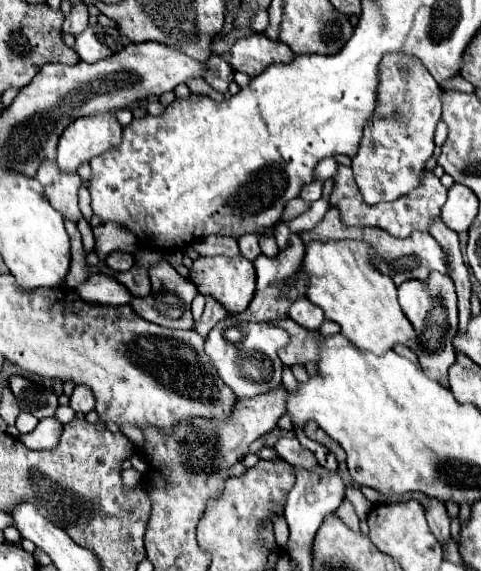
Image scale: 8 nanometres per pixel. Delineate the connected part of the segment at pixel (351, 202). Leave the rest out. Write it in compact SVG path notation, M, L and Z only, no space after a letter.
M337 165L337 173L333 177L335 185L333 185L333 193L329 197L329 203L335 205L339 211L341 211L341 221L347 223L349 227L351 225L371 225L371 227L379 227L379 229L385 229L389 235L393 237L407 237L411 235L413 231L427 231L429 229L429 223L439 217L441 213L441 207L445 203L445 197L447 197L447 189L441 185L441 181L431 173L431 171L423 171L421 173L421 183L419 187L415 187L411 193L399 197L397 201L391 201L391 203L379 203L379 205L367 205L359 193L359 187L353 179L353 171L351 167L345 167L345 165Z

